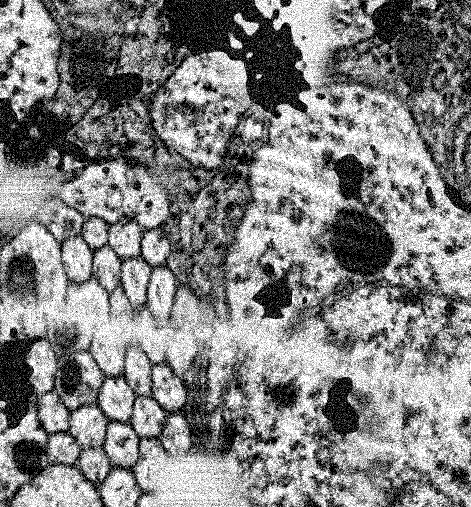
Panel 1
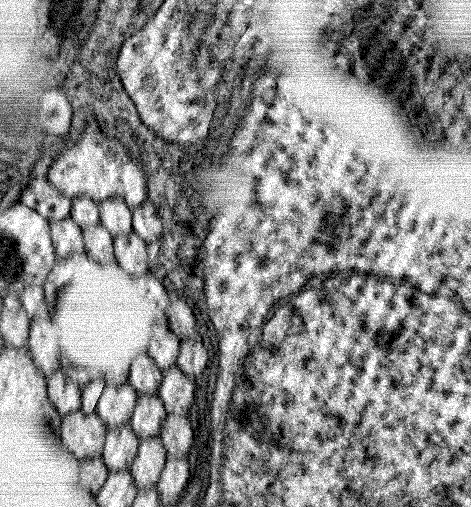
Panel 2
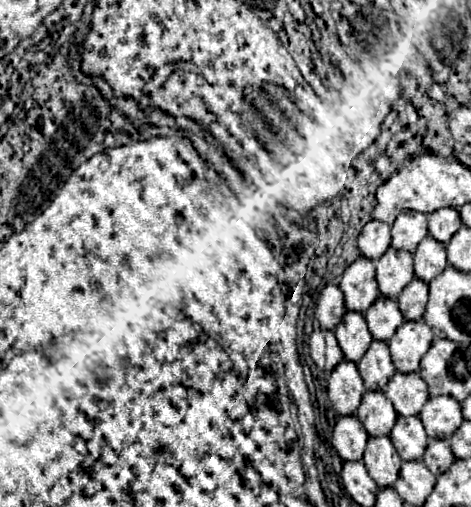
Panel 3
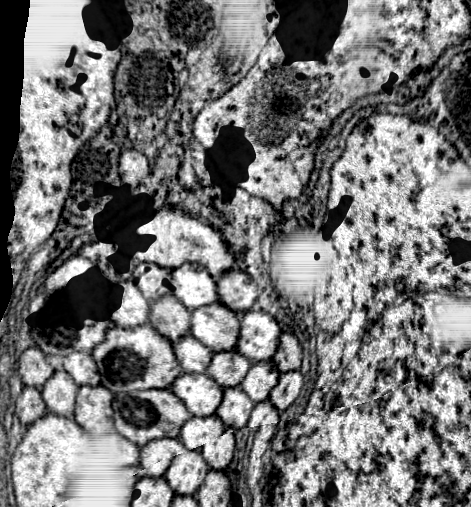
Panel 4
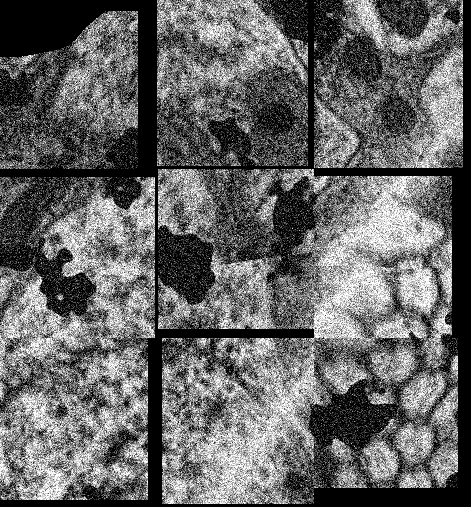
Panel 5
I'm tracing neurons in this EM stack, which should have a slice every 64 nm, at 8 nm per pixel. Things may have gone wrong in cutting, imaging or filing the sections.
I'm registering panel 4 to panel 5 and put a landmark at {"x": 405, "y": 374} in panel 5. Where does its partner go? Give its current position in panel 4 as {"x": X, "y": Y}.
{"x": 219, "y": 381}

